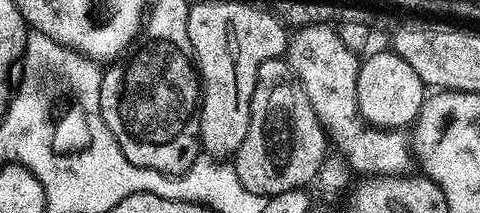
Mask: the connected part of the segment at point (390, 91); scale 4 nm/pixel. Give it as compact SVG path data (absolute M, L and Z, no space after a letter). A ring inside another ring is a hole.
M385 48L381 54L369 53L361 61L358 72L357 102L360 114L369 126L395 131L397 128L411 127L426 97L424 81L391 49Z

